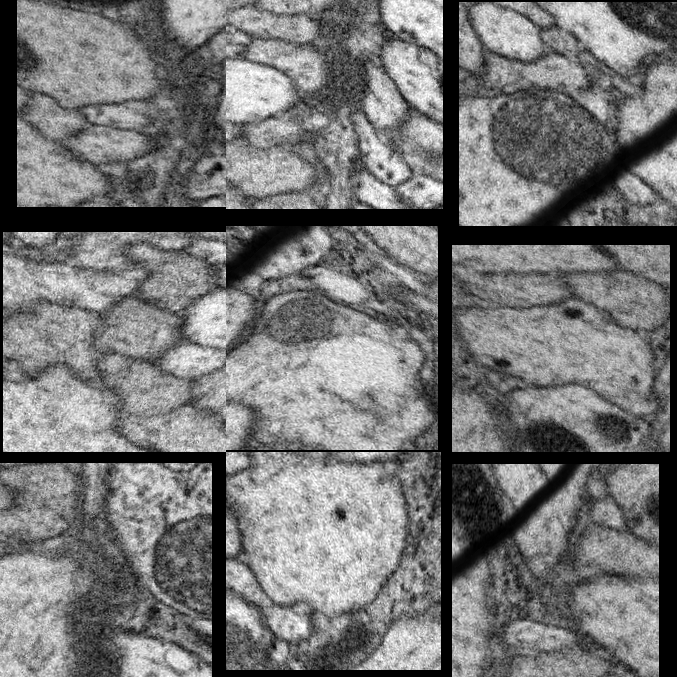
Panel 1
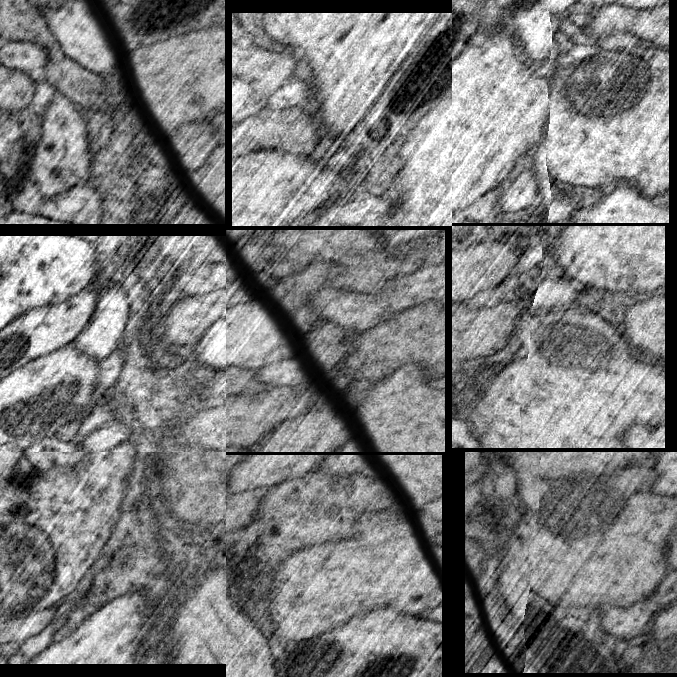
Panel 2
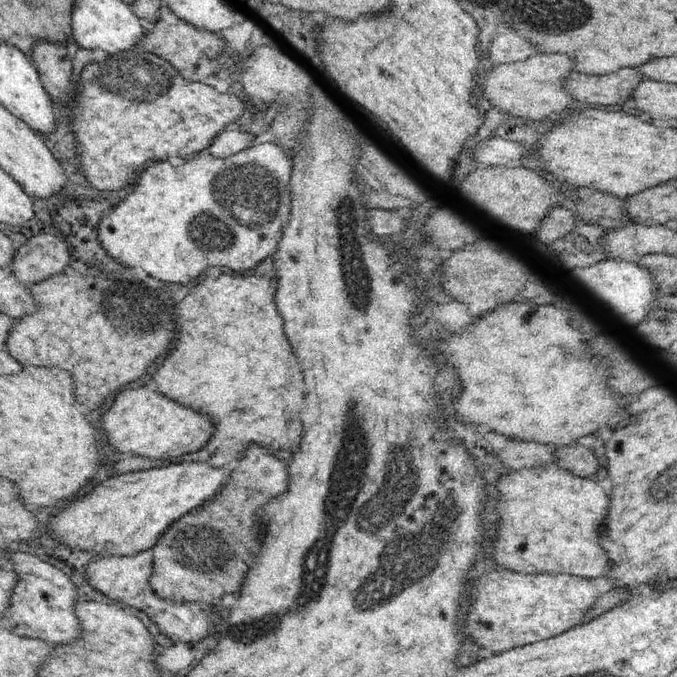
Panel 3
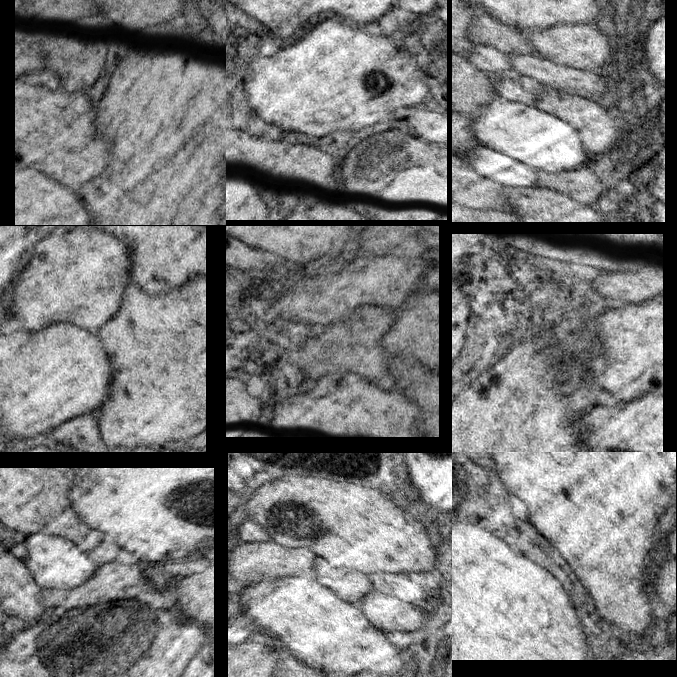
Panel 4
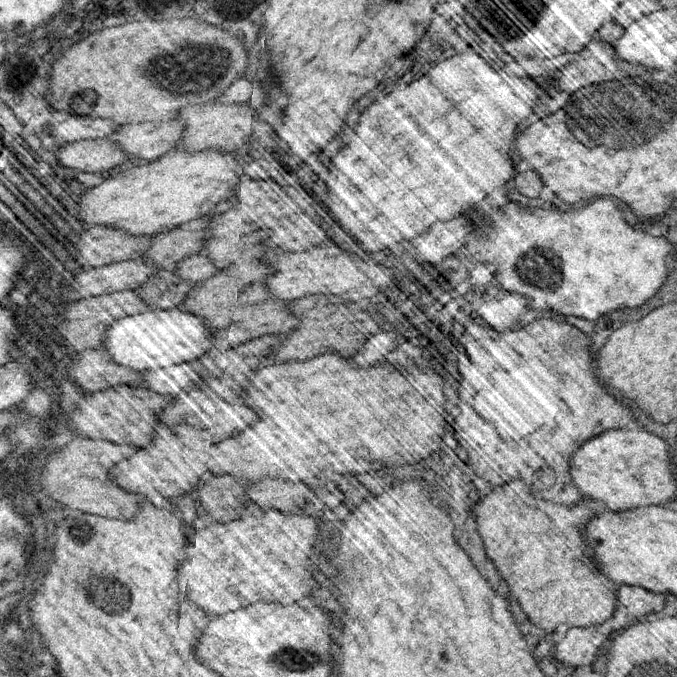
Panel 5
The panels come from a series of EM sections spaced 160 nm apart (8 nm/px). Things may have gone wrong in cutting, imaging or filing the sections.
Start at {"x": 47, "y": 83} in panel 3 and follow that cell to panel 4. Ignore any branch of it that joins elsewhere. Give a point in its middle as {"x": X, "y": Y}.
{"x": 17, "y": 596}

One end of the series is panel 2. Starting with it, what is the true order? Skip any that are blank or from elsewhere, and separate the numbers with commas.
2, 1, 4, 5, 3

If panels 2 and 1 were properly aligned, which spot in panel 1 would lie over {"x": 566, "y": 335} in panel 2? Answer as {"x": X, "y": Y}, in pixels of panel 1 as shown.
{"x": 285, "y": 315}

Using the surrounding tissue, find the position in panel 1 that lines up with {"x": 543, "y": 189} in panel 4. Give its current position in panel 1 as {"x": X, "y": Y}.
{"x": 287, "y": 146}

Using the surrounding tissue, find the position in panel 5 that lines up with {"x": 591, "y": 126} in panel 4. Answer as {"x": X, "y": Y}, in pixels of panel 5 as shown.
{"x": 125, "y": 315}

